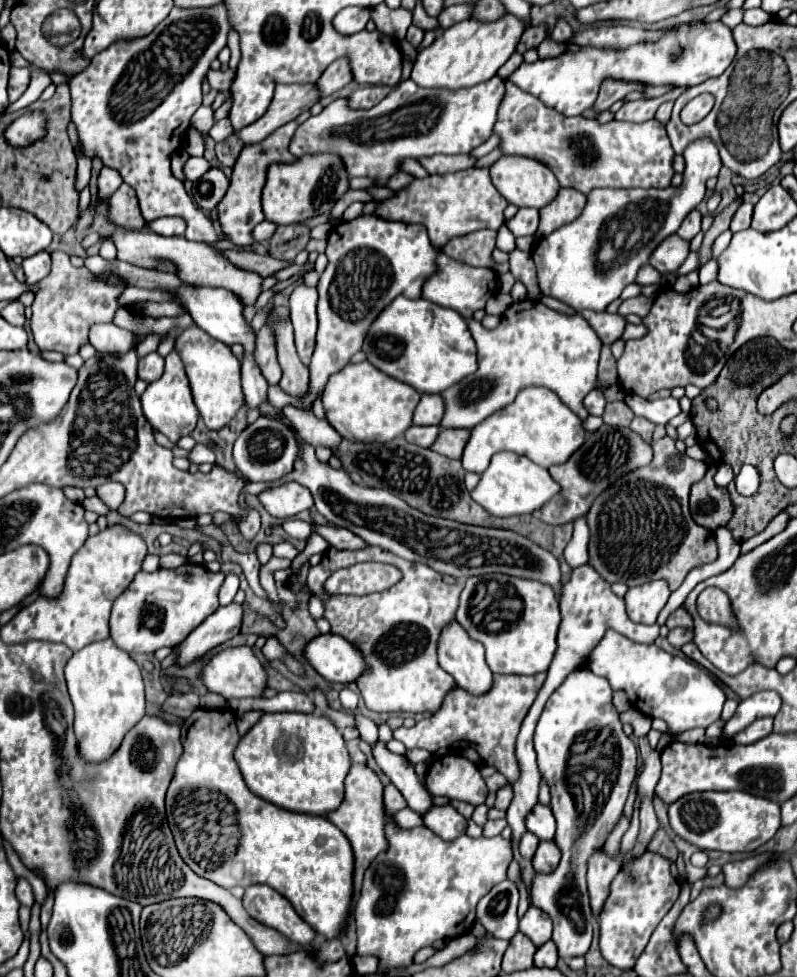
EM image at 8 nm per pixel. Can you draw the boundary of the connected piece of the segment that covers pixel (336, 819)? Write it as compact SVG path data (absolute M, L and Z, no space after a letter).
M352 764L348 770L348 776L344 780L342 804L336 810L326 814L326 818L344 832L344 836L348 838L352 852L354 852L354 896L352 896L352 902L358 900L360 880L364 876L364 870L370 866L370 862L376 858L376 854L380 854L380 850L384 850L384 846L388 846L386 838L384 838L386 816L384 816L382 792L384 792L382 782L374 774L374 770L370 770L366 764Z

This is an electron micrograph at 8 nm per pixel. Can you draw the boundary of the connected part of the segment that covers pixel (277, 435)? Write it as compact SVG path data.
M260 416L254 424L250 424L234 444L234 462L236 468L250 480L250 482L272 482L288 474L294 466L298 454L296 438L288 426L276 422L272 418Z

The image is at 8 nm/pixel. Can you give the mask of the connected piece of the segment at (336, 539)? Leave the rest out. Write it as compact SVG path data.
M326 524L326 526L316 526L316 532L334 548L344 548L344 550L356 550L356 548L364 548L366 544L362 542L362 538L356 538L356 534L352 534L350 530Z

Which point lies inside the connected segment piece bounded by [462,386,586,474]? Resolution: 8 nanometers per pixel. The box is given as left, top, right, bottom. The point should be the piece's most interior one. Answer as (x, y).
(537, 425)

